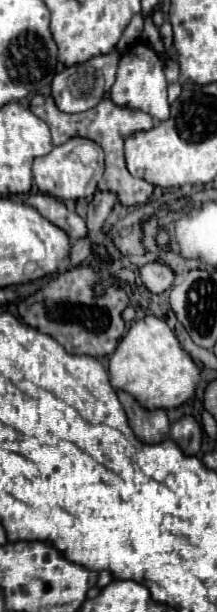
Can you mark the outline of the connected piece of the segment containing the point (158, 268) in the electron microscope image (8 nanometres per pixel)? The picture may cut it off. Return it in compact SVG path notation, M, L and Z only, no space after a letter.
M145 263L139 267L139 275L143 285L153 293L163 293L173 285L173 271L161 263Z

